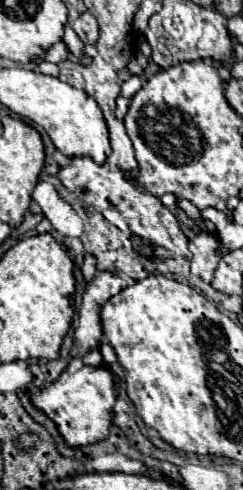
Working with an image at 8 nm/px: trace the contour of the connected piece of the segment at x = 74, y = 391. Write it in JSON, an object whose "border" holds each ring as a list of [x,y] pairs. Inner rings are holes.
{"border":[[[80,367],[70,373],[64,371],[48,389],[32,397],[32,403],[42,409],[58,427],[60,435],[70,447],[90,445],[108,437],[112,423],[112,407],[116,403],[116,375],[106,367]]]}

